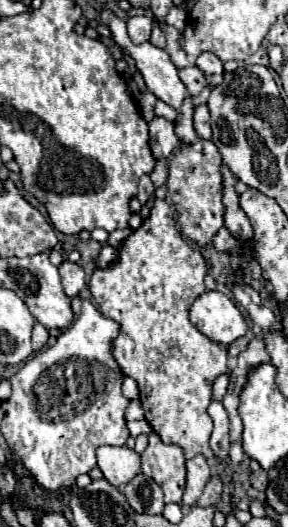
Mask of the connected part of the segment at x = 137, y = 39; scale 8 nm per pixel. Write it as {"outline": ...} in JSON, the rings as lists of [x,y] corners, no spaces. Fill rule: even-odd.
{"outline":[[[130,17],[128,19],[128,33],[134,43],[146,43],[150,39],[152,19],[150,17]]]}

